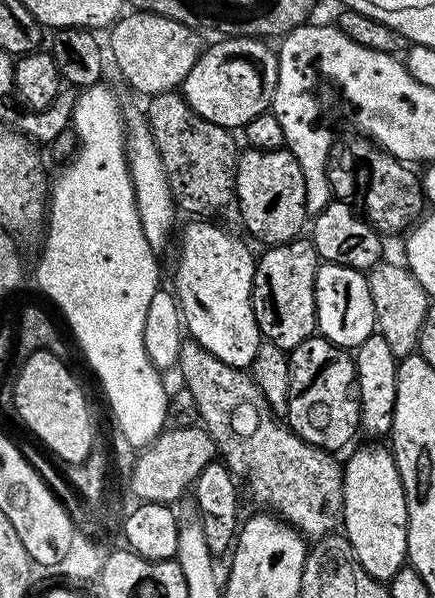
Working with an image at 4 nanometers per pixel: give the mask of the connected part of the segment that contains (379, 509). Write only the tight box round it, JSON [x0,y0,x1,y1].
[341,446,408,581]

